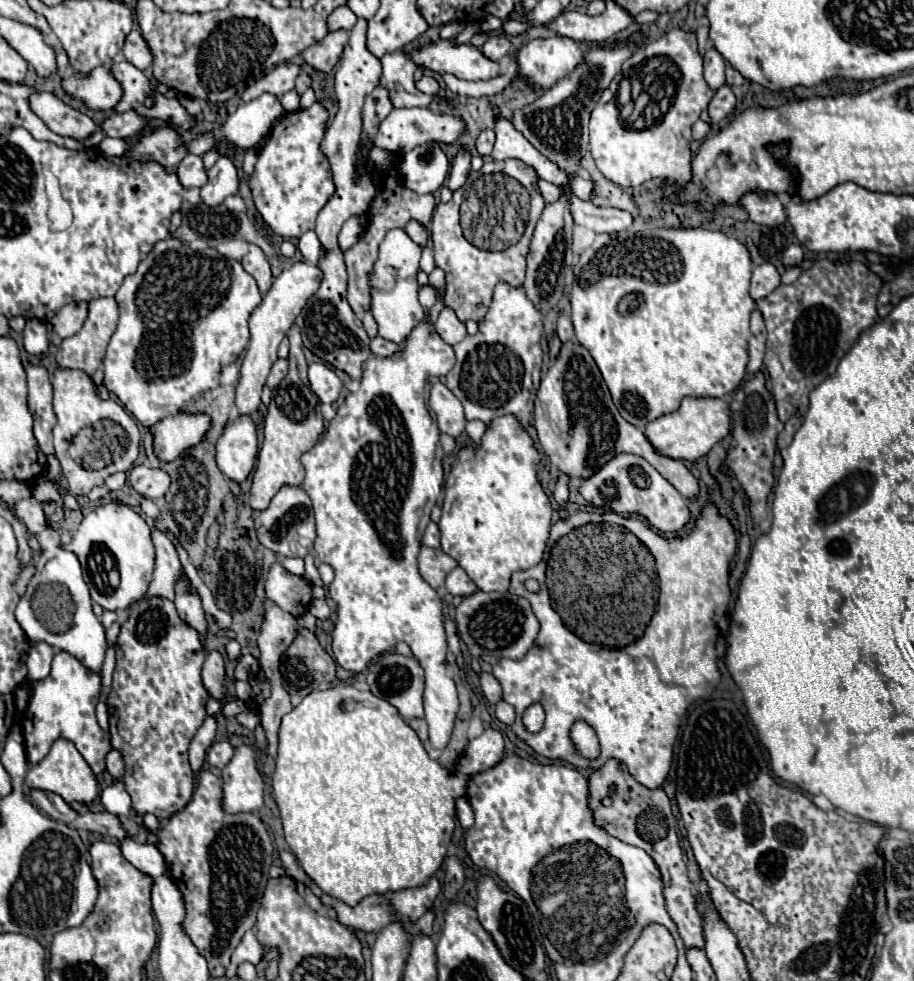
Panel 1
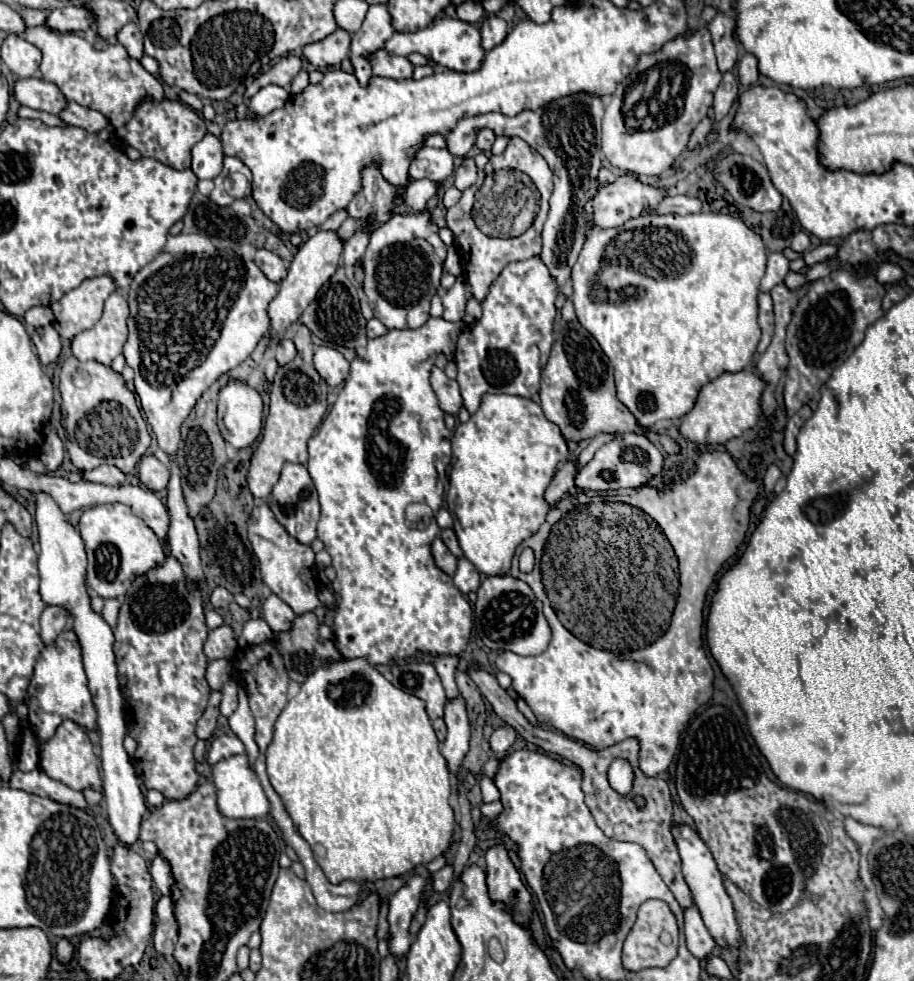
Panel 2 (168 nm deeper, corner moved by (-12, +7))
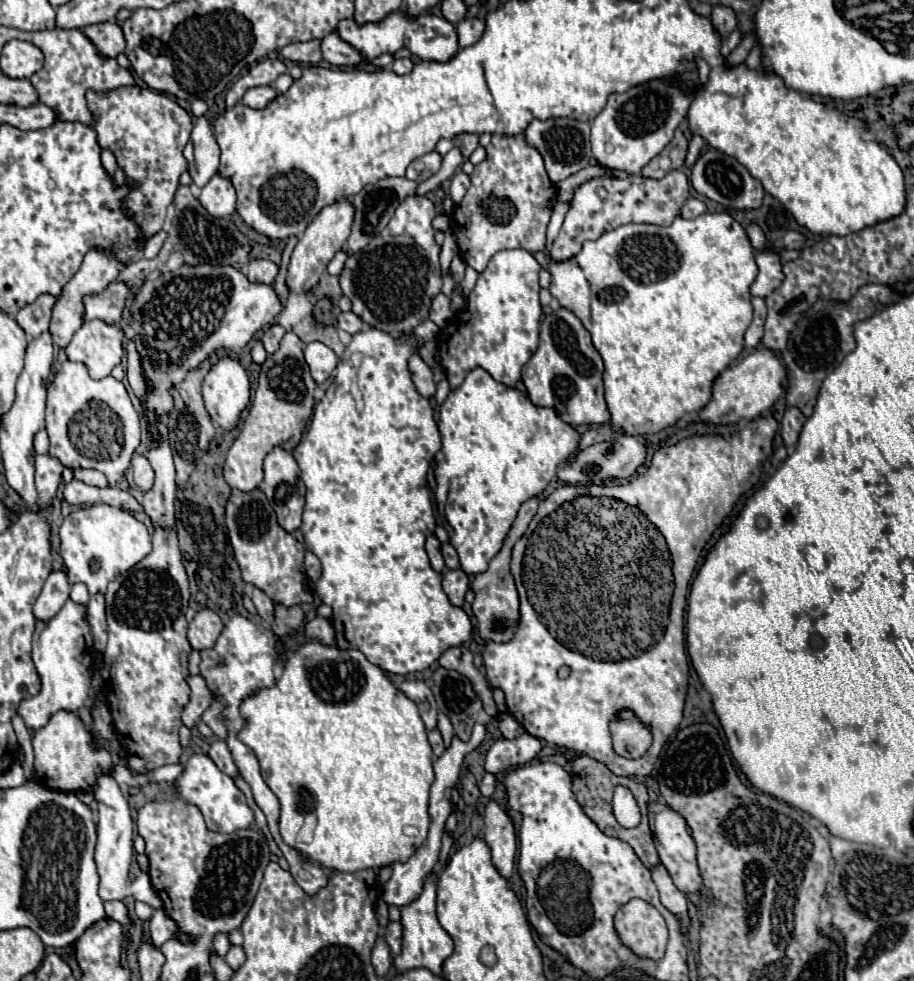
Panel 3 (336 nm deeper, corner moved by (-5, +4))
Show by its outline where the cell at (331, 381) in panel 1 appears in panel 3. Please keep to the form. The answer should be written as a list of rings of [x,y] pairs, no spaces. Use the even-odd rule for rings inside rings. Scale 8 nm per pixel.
[[[320,341],[308,343],[304,349],[306,349],[306,363],[310,367],[314,381],[324,383],[330,377],[330,373],[336,369],[338,357],[334,355],[334,351],[330,347],[326,347]]]

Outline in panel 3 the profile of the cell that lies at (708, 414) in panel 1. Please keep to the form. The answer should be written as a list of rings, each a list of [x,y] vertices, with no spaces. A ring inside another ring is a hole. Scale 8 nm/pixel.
[[[760,347],[754,353],[746,355],[740,363],[734,367],[724,369],[718,379],[714,381],[712,399],[698,415],[698,421],[710,421],[710,423],[738,423],[738,421],[750,421],[756,419],[762,411],[770,409],[774,401],[782,395],[782,385],[786,379],[786,367],[778,355],[778,351],[772,351],[768,347]]]

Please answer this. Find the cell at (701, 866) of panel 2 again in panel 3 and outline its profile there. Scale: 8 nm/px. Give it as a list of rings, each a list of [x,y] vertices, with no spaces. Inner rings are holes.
[[[658,801],[648,803],[648,815],[652,815],[650,823],[652,823],[652,833],[654,833],[654,839],[656,839],[656,851],[660,855],[660,863],[668,869],[670,877],[674,879],[674,885],[680,891],[698,893],[698,883],[702,883],[702,879],[698,875],[694,841],[692,841],[692,835],[688,833],[688,825],[686,825],[684,817],[680,813],[676,813],[672,807],[658,803]]]

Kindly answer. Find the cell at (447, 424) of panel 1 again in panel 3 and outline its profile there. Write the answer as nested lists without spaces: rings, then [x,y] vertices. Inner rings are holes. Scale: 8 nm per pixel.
[[[412,355],[408,359],[408,369],[412,373],[412,381],[420,395],[432,397],[436,393],[436,383],[432,379],[432,369],[420,359],[420,355]]]

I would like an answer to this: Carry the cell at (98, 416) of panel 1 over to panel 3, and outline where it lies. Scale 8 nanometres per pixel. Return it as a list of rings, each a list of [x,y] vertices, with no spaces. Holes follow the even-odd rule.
[[[64,361],[48,385],[46,431],[50,437],[48,453],[52,457],[70,469],[98,469],[108,475],[110,485],[116,485],[116,481],[124,475],[142,437],[140,417],[132,407],[124,385],[114,377],[94,381],[90,379],[84,363],[72,361]]]

